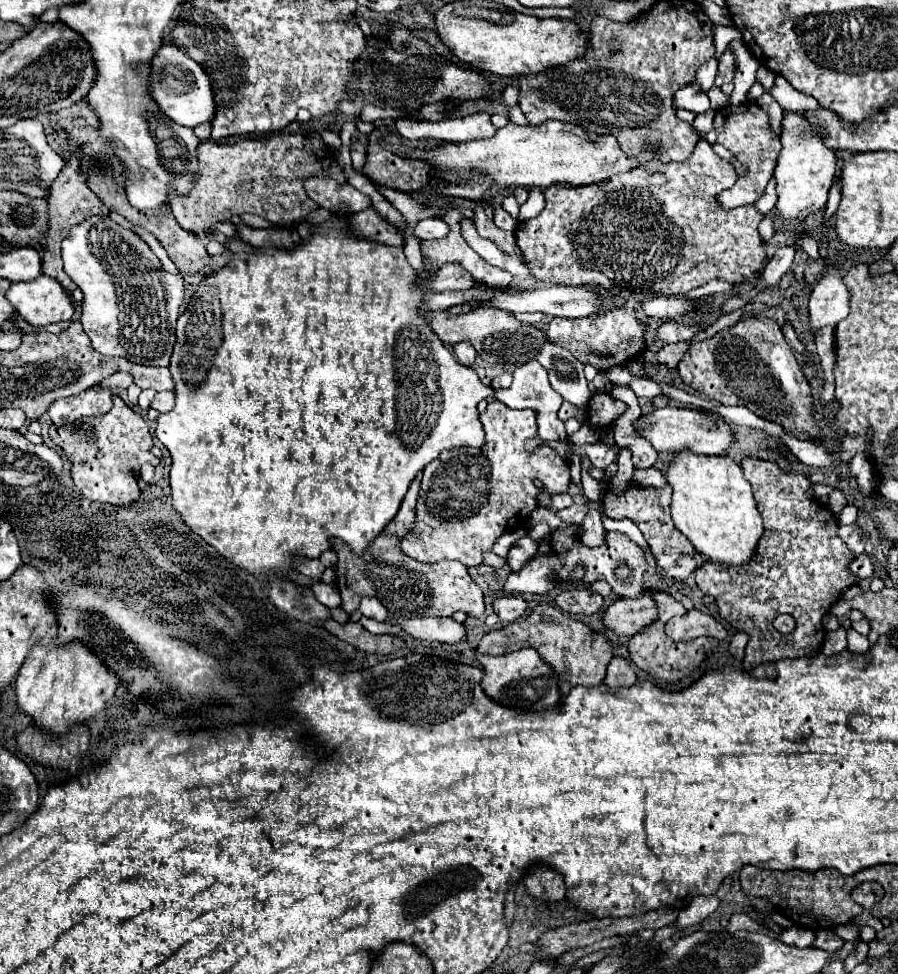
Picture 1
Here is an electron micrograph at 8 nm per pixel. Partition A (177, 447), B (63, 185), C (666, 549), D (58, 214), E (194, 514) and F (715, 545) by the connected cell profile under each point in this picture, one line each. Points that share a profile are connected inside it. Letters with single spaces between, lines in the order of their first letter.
A E
B D
C
F

